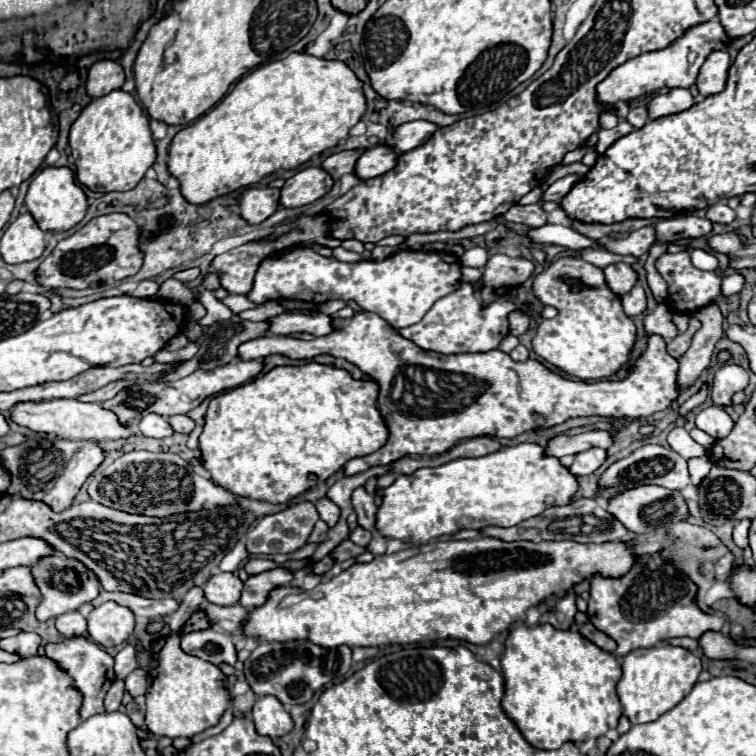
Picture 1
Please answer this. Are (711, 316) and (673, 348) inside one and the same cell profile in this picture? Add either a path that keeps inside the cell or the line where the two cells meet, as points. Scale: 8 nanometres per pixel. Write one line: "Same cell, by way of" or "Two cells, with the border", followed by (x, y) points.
Two cells, with the border (678, 360), (687, 352), (687, 349), (689, 349), (689, 347), (691, 346), (695, 333), (702, 327), (702, 323), (699, 321), (699, 319), (693, 316)

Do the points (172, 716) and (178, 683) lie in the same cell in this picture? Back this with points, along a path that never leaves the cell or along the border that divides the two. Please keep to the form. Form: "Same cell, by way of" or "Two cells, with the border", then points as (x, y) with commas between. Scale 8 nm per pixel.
Same cell, by way of (162, 700)

